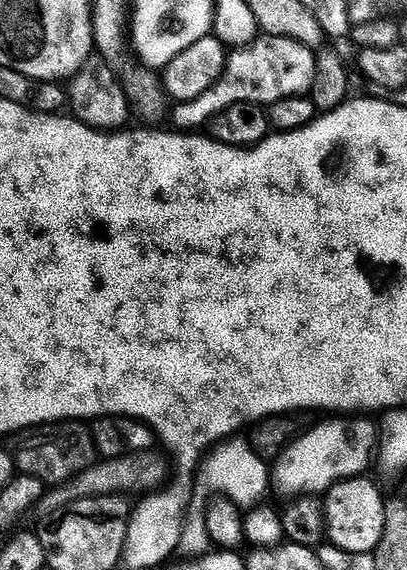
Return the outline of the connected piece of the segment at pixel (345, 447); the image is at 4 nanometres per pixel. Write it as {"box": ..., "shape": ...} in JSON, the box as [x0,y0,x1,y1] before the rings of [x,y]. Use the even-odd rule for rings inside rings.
{"box":[273,419,378,497],"shape":[[[331,419],[311,429],[304,437],[299,437],[290,442],[287,448],[280,453],[279,458],[273,463],[273,485],[279,488],[283,497],[295,497],[310,487],[313,492],[319,495],[326,494],[337,482],[350,480],[352,477],[362,476],[370,461],[372,464],[373,454],[377,445],[378,426],[372,423],[345,423],[343,419]]]}

